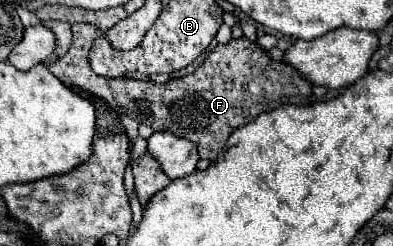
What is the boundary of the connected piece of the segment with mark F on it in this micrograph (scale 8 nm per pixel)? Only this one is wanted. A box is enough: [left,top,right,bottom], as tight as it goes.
[49,24,313,162]

